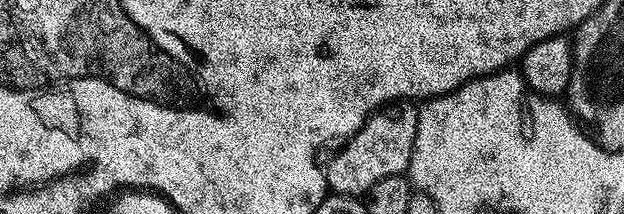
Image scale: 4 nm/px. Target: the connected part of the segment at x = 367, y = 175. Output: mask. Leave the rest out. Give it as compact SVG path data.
M404 101L371 115L355 135L332 160L326 163L326 187L329 192L349 197L363 197L382 177L403 175L410 165L414 137L418 133L420 107L415 102Z

